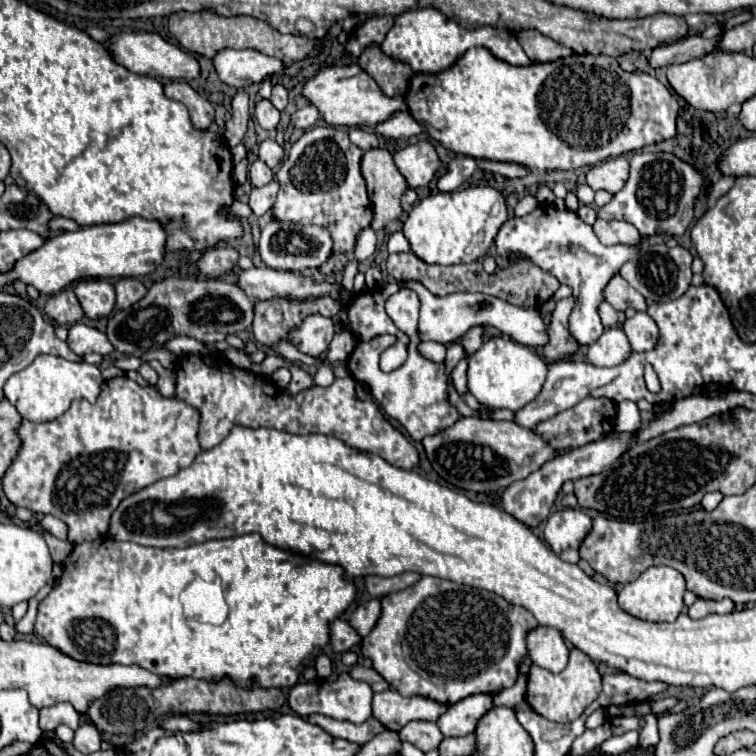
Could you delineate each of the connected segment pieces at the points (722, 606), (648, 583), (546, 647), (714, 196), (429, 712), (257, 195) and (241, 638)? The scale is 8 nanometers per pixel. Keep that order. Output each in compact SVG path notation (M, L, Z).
M698 598L690 608L688 608L688 616L694 618L694 620L700 620L708 614L726 614L726 612L732 612L734 610L734 602L724 598L720 602L714 602L714 600L704 600L704 598Z
M650 566L646 572L642 572L634 582L624 584L618 590L618 606L640 620L650 620L650 622L674 622L676 616L682 612L684 602L682 596L686 592L684 576L670 568L670 566Z
M538 626L534 628L528 638L528 652L536 666L546 668L550 672L562 672L568 664L568 648L562 640L562 634L556 628Z
M730 176L722 177L717 183L710 186L710 191L708 190L707 197L711 202L715 202L722 195L732 188L734 185L735 178Z
M386 690L374 694L372 712L388 730L398 732L412 720L436 722L438 716L446 712L446 706L430 698L422 698L422 696L404 698L394 690Z
M272 180L270 184L266 184L262 188L252 188L252 192L248 196L248 206L252 208L252 214L258 218L262 214L266 214L274 204L276 194L278 194L278 182L276 180Z
M244 534L244 536L226 538L226 540L208 540L208 542L192 544L186 548L148 548L148 546L140 546L134 542L118 542L112 538L98 538L92 542L76 544L72 554L64 560L64 574L62 574L58 586L38 604L34 630L50 646L54 646L54 648L58 648L58 650L66 652L68 656L82 660L82 662L138 664L138 666L142 666L154 674L160 674L160 676L170 676L170 678L192 676L192 678L210 680L210 682L228 676L240 688L252 688L252 686L258 686L258 688L292 688L304 670L304 660L308 656L314 656L318 650L322 650L330 642L330 624L346 612L346 608L352 604L354 596L356 596L356 586L352 580L346 578L342 566L324 564L324 562L308 558L304 554L296 554L292 550L282 550L282 548L270 546L258 534Z

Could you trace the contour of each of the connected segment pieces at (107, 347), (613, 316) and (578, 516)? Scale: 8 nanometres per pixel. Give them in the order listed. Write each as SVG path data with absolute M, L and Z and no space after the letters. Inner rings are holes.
M76 322L68 328L68 338L66 338L66 344L68 348L78 354L78 356L84 356L84 354L112 354L114 348L112 344L108 342L108 338L98 332L96 328L90 328L82 322Z
M602 302L602 304L600 304L600 308L598 308L598 312L600 312L602 324L604 324L606 328L610 328L610 326L616 326L616 324L618 324L618 314L616 314L616 310L614 310L608 302Z
M564 508L554 512L544 526L544 540L560 554L566 548L578 548L592 528L592 518L582 510Z

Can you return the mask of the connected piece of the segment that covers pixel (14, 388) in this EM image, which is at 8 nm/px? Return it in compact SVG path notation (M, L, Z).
M42 354L30 366L6 380L4 394L16 406L22 418L30 422L50 422L62 416L70 408L70 402L76 398L86 398L88 402L94 402L100 394L102 382L104 380L100 376L100 370L94 364L70 362L60 356Z

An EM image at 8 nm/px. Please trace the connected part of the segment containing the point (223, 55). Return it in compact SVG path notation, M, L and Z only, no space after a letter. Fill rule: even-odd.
M232 48L220 50L212 58L212 64L218 72L218 78L234 88L246 88L252 82L270 78L282 68L282 62L278 58L270 58L256 50L232 50Z

